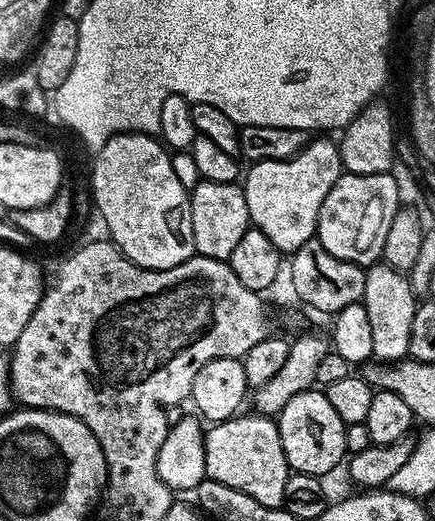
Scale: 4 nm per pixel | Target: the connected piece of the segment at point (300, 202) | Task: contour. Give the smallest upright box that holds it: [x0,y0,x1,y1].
[242,138,342,253]

